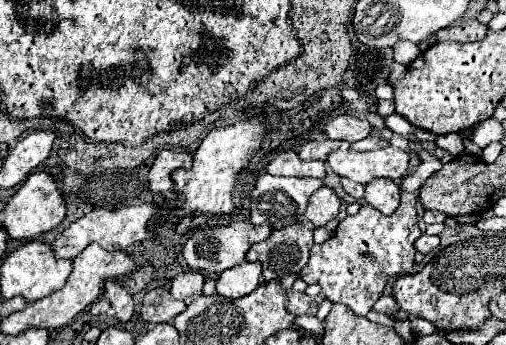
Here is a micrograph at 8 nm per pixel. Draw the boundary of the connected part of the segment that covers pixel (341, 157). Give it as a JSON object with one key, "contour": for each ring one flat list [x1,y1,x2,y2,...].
{"contour":[[342,143,328,155,326,163,340,177,348,177,354,183,370,183,372,179,400,179,408,169,408,153,396,147,376,151,352,151,348,143]]}

